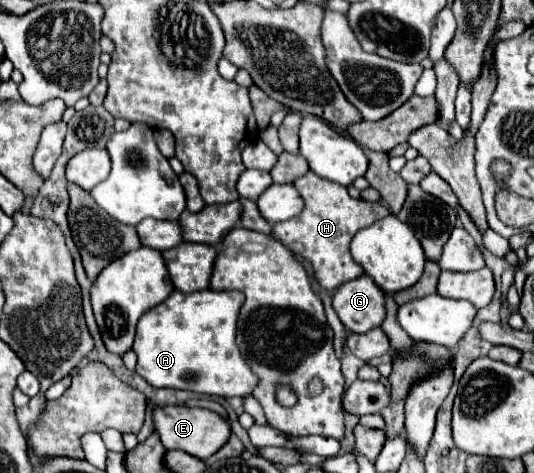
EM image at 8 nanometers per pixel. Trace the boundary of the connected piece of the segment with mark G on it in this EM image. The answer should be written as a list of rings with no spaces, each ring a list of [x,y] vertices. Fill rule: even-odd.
[[[368,275],[342,283],[332,295],[332,307],[350,333],[366,333],[380,327],[386,317],[384,293]]]

